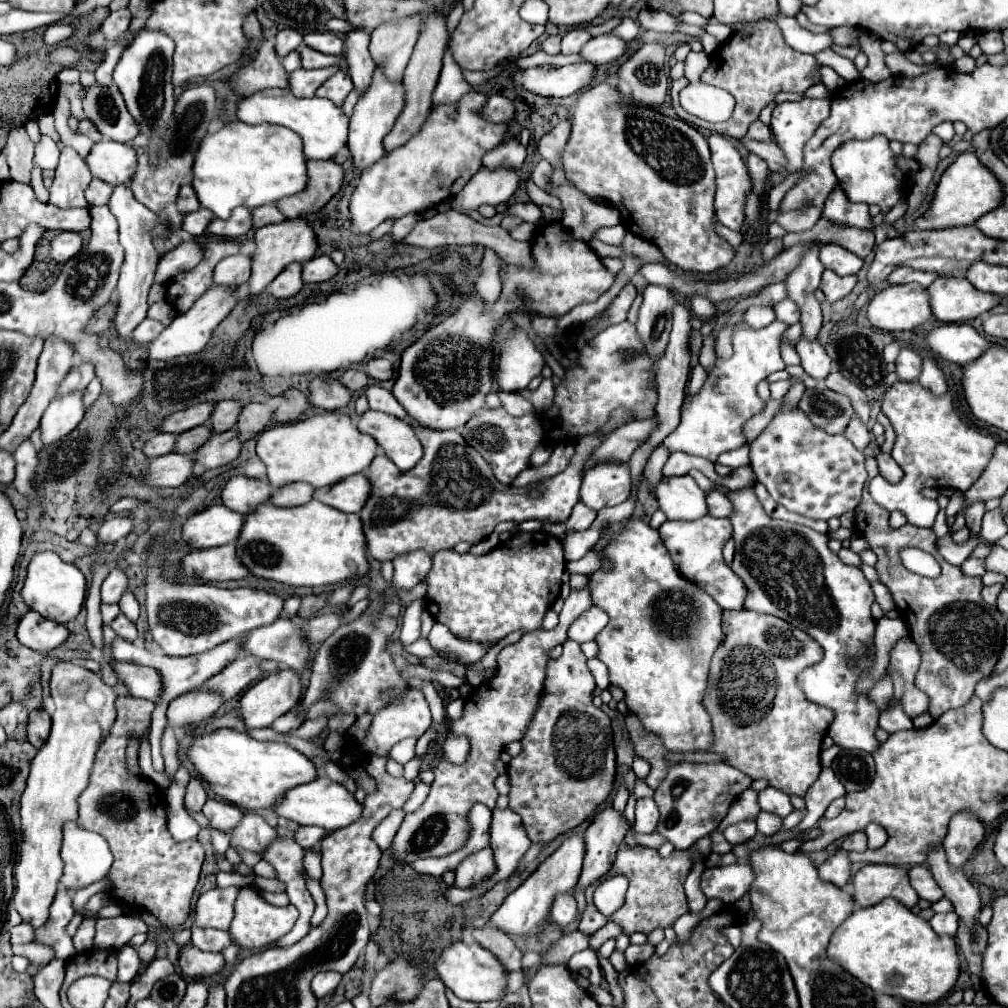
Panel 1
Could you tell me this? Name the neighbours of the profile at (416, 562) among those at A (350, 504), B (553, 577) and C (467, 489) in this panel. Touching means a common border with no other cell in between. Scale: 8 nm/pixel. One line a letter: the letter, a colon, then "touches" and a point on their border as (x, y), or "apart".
A: apart
B: touches (429, 569)
C: touches (412, 550)

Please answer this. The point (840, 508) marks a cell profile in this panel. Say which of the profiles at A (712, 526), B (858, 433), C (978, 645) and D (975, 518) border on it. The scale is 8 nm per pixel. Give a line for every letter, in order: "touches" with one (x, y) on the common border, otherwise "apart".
A: apart
B: touches (852, 442)
C: touches (863, 485)
D: apart

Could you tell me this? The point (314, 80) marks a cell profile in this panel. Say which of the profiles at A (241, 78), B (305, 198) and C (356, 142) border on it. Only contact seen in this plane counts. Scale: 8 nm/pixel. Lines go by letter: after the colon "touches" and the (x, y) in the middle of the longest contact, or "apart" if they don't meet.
A: touches (288, 81)
B: apart
C: apart

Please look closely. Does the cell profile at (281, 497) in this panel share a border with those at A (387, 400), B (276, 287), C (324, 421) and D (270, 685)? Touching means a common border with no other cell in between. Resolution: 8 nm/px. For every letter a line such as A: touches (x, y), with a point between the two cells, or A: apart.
A: apart
B: apart
C: touches (298, 482)
D: apart

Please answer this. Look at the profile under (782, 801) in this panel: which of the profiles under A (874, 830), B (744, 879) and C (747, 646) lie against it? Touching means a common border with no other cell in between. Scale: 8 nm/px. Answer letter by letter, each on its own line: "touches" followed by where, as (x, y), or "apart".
A: apart
B: apart
C: touches (780, 789)

